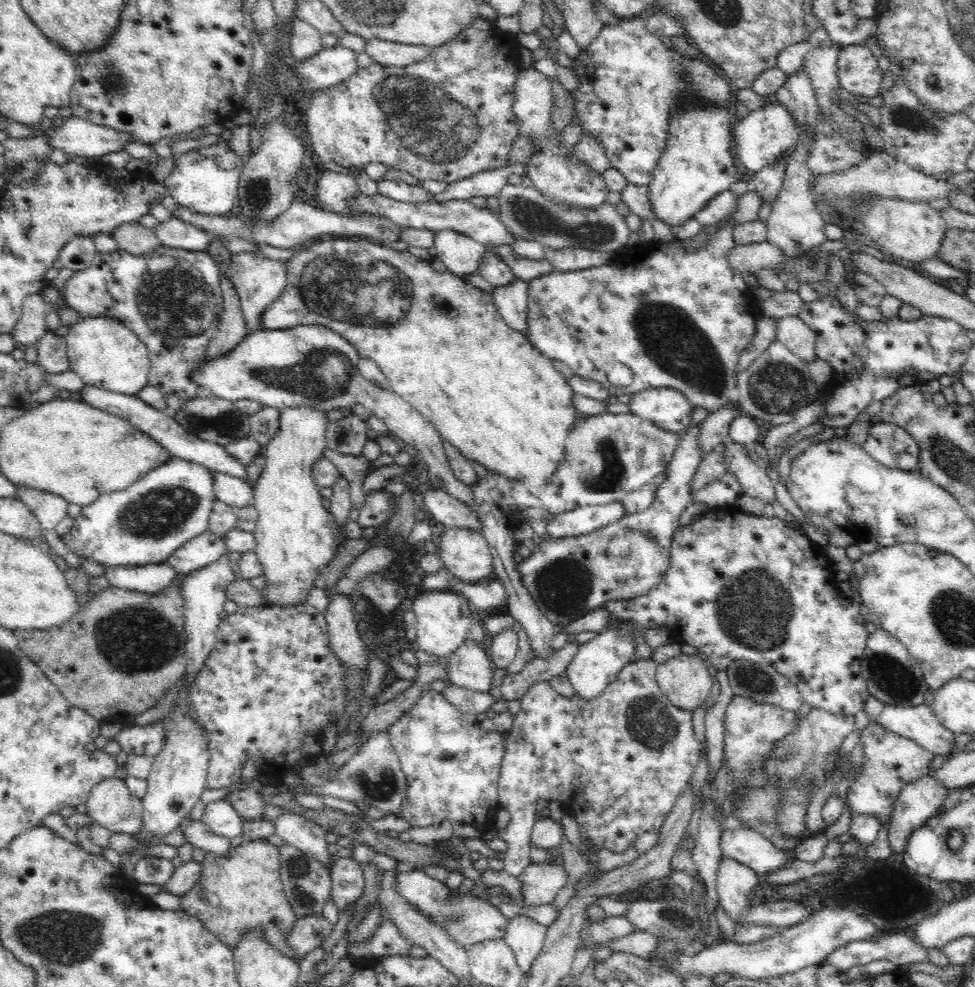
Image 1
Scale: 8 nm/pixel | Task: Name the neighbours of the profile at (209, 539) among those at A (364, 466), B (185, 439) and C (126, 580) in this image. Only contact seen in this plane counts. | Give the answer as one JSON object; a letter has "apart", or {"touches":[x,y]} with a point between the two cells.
{"A":"apart","B":"apart","C":{"touches":[171,566]}}

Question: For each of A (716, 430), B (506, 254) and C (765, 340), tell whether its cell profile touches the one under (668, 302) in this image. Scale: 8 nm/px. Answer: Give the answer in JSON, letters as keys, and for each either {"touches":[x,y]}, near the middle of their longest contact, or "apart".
{"A":{"touches":[719,407]},"B":{"touches":[541,275]},"C":{"touches":[743,351]}}

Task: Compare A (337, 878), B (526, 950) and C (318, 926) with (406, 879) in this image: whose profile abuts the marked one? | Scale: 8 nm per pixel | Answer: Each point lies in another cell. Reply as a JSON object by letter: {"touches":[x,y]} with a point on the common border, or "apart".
{"A":"apart","B":{"touches":[505,928]},"C":"apart"}

